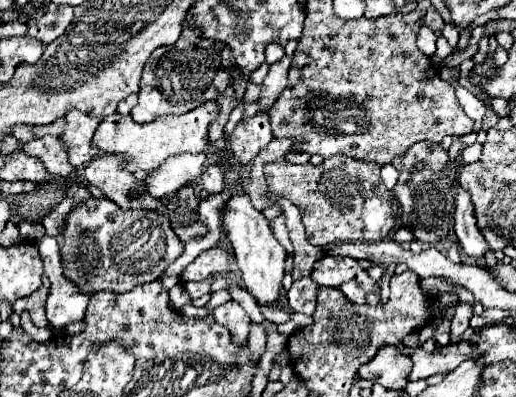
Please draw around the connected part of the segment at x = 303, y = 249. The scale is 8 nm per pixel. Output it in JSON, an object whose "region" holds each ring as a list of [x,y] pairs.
{"region":[[[273,191],[267,193],[267,197],[278,204],[285,216],[285,223],[292,243],[293,252],[293,270],[291,272],[293,281],[303,277],[310,277],[313,264],[317,259],[325,256],[325,251],[329,246],[317,247],[309,243],[305,235],[305,228],[302,224],[302,216],[298,208],[289,200],[283,199],[281,195],[275,195]]]}

